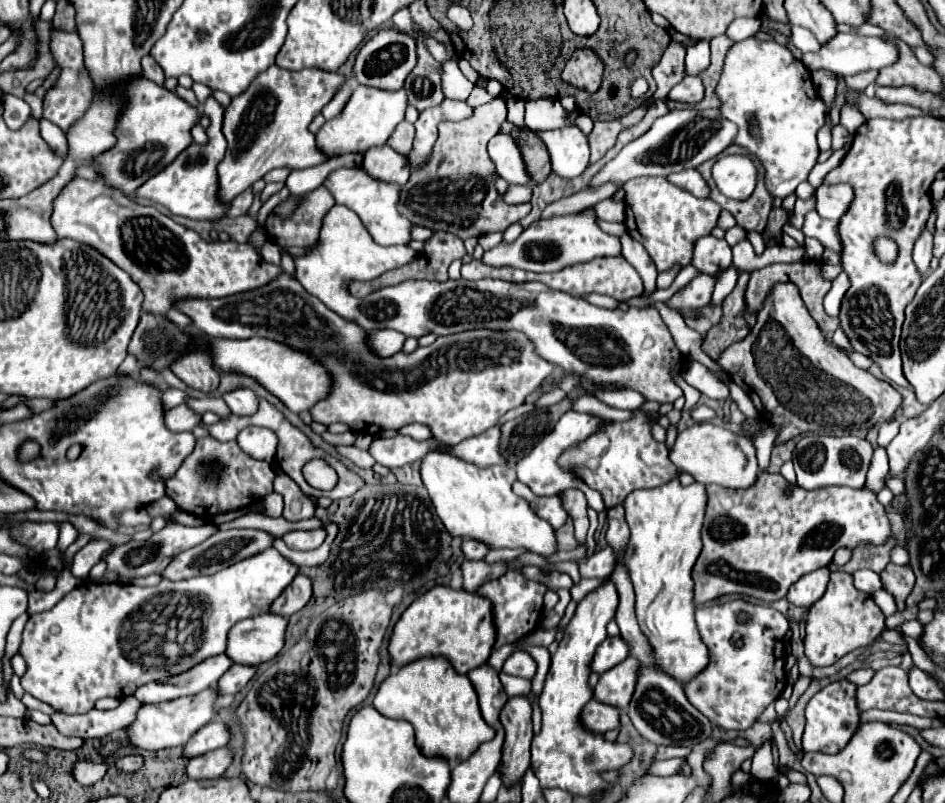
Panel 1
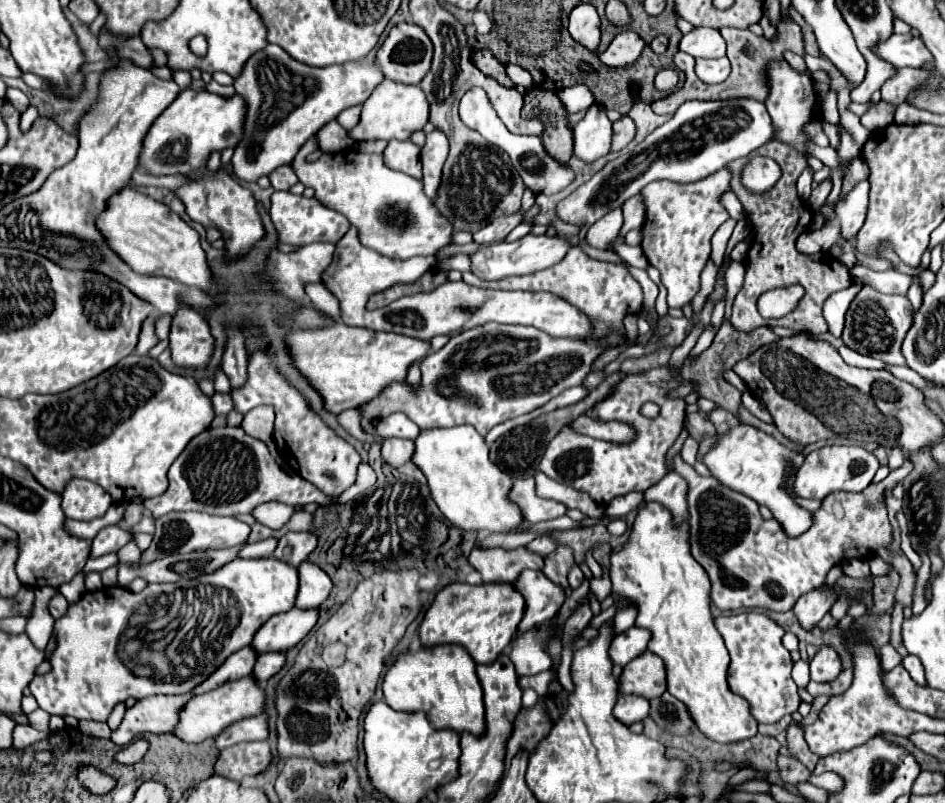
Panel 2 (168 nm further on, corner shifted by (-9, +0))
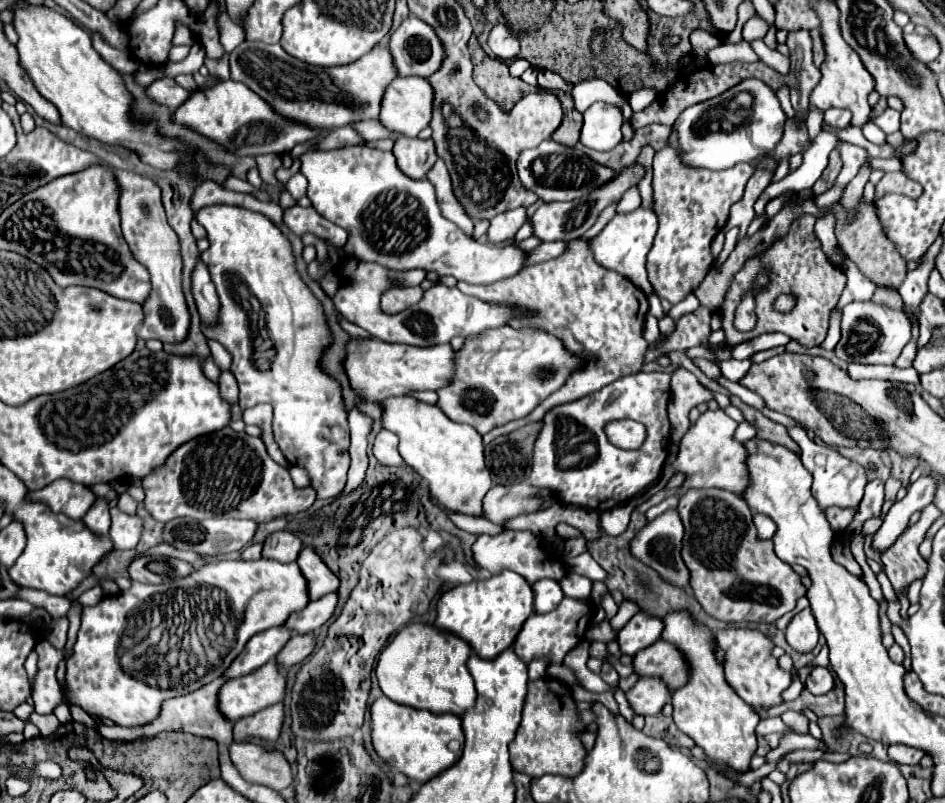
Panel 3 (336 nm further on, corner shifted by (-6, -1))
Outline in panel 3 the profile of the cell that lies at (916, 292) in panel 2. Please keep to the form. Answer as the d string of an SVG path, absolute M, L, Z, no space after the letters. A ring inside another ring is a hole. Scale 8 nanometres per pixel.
M910 341L902 350L900 356L894 363L899 368L908 368L912 366L912 360L917 352L917 341Z

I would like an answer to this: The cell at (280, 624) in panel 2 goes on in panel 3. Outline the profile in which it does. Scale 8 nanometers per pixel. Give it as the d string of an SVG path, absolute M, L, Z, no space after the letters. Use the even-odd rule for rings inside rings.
M336 592L326 594L320 600L308 602L308 606L302 608L300 612L290 614L288 620L282 626L288 626L288 630L292 630L294 634L312 634L332 616L332 612L336 608L336 602L338 602Z

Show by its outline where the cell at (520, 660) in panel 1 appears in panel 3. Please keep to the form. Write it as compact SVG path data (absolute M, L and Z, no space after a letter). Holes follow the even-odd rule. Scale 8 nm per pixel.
M564 598L556 610L548 614L532 614L524 622L514 642L514 654L526 664L530 664L532 660L546 660L548 666L562 664L562 658L566 656L566 652L572 650L584 638L584 630L590 618L592 618L592 608L588 604L578 602L574 598Z

